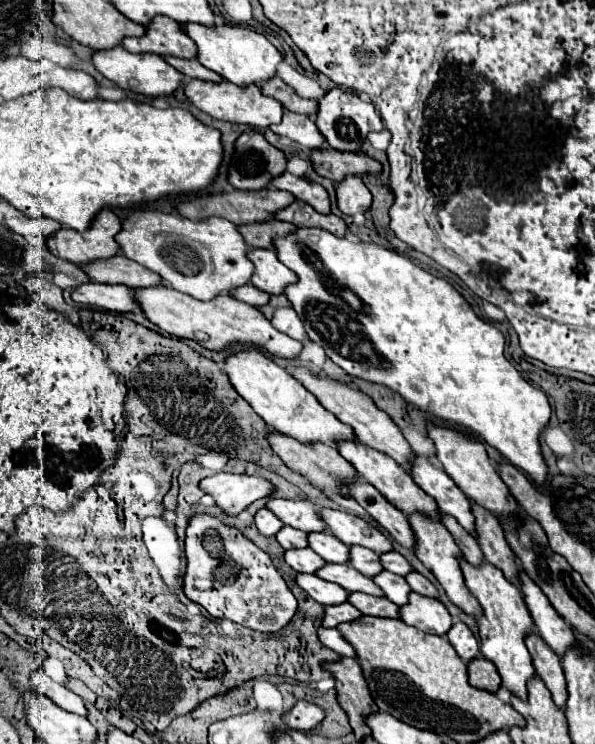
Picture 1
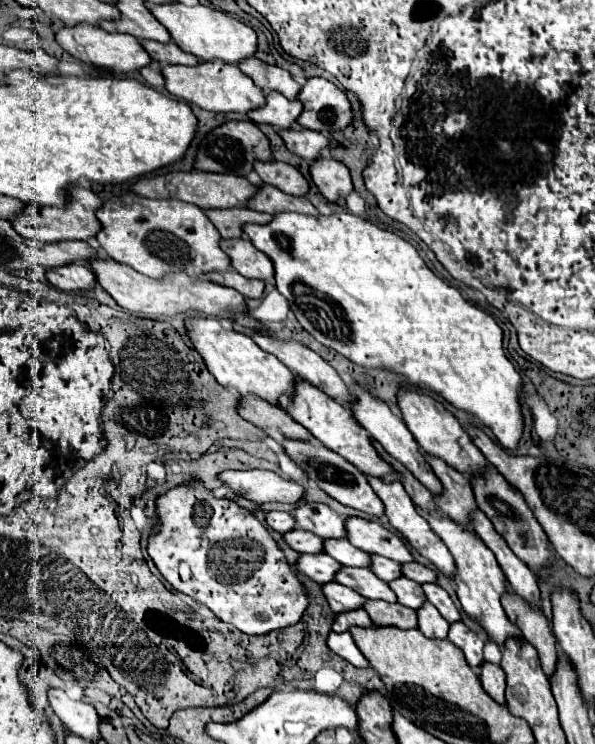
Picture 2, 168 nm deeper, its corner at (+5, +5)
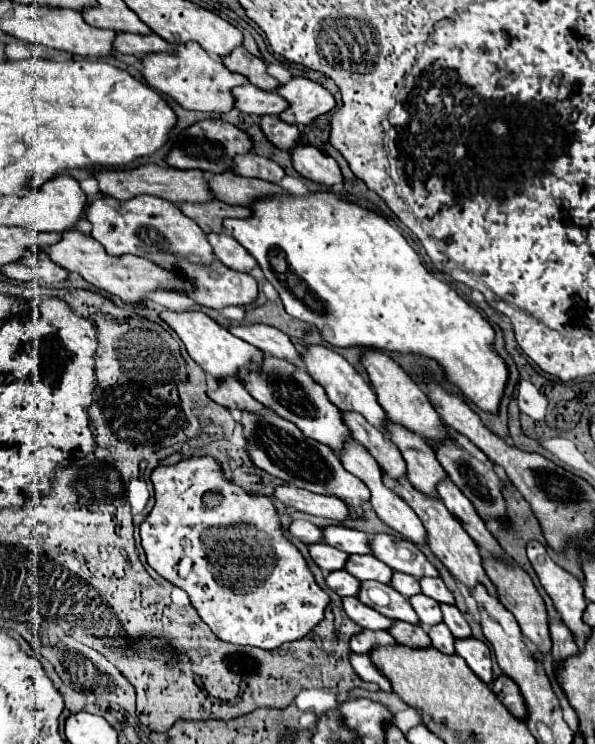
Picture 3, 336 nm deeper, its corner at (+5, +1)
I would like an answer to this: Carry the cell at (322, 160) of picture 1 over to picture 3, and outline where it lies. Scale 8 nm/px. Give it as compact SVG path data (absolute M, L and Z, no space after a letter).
M262 115L260 117L260 129L264 131L266 139L270 139L270 143L276 145L278 149L290 151L298 143L298 127L288 125L278 117Z

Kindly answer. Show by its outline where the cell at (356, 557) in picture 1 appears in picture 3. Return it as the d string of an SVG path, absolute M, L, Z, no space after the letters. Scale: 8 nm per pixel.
M394 573L392 577L392 587L402 593L404 597L412 597L412 595L418 595L420 593L420 583L416 577L412 575L404 575L404 573Z

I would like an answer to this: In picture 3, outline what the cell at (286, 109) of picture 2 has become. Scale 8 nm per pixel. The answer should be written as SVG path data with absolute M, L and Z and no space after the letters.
M252 83L240 85L232 89L234 95L234 107L242 113L260 117L260 115L280 115L284 109L288 109L288 103L278 93L260 91Z

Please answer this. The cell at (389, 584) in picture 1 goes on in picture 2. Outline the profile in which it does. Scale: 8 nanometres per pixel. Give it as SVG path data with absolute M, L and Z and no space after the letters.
M406 577L394 579L394 581L390 583L390 589L396 593L400 605L404 605L404 607L418 609L418 607L426 601L422 587L420 587L418 583L412 583L412 581L406 579Z

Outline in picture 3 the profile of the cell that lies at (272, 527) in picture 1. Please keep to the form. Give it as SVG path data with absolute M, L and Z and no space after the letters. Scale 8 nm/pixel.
M294 521L290 525L290 535L298 537L306 545L312 545L312 543L318 543L318 541L322 543L324 541L322 529L316 527L316 525L312 525L310 521Z

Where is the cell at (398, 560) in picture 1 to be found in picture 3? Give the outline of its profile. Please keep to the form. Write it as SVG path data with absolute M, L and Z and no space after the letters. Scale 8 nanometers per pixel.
M422 577L420 585L422 585L422 593L432 597L434 601L454 605L454 595L446 589L446 585L444 585L444 581L440 577Z

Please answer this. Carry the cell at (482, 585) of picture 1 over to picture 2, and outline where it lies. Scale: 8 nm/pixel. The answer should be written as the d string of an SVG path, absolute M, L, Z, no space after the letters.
M420 511L426 521L430 523L432 531L444 541L444 545L448 547L448 551L452 553L454 561L456 561L456 595L462 603L462 609L468 617L472 617L488 635L488 639L496 645L504 645L508 639L522 639L520 635L520 629L514 627L504 609L502 609L502 603L500 603L500 597L508 591L506 587L506 577L500 569L500 565L496 563L496 557L492 555L492 551L488 551L488 547L484 547L484 543L480 543L480 539L468 529L468 527L462 527L462 525L456 525L454 521L450 521L448 517L432 511L432 513L424 513Z

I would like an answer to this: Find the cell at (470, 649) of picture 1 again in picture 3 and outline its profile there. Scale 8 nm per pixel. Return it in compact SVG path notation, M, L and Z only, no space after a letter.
M470 637L470 639L458 639L456 641L456 653L468 663L468 667L486 683L490 685L494 681L492 673L492 659L490 659L490 649L486 643Z

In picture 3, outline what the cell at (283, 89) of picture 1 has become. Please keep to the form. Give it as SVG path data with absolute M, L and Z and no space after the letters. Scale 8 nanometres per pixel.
M236 47L236 51L232 51L232 55L224 55L222 63L234 71L244 75L252 85L264 89L264 91L274 91L280 83L270 77L266 73L266 63L258 57L254 57L252 53L248 53L244 47Z

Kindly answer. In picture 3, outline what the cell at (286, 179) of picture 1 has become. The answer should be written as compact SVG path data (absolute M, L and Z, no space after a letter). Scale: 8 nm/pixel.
M248 153L248 155L236 155L236 163L234 163L234 173L244 175L244 177L258 177L270 183L278 183L284 177L284 171L280 165L276 165L274 161L260 157L256 153Z

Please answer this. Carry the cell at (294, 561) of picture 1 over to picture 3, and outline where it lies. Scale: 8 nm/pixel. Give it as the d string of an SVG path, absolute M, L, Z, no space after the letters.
M332 571L326 577L326 585L340 597L356 597L360 591L360 581L348 571Z

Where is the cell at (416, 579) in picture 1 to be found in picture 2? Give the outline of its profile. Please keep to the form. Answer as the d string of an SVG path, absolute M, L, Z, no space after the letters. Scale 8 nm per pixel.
M426 583L426 585L422 585L422 589L424 589L426 599L440 611L440 615L442 615L448 623L454 623L456 619L460 619L460 613L458 613L458 609L456 609L454 601L450 599L450 595L448 595L440 585L436 585L436 583Z

